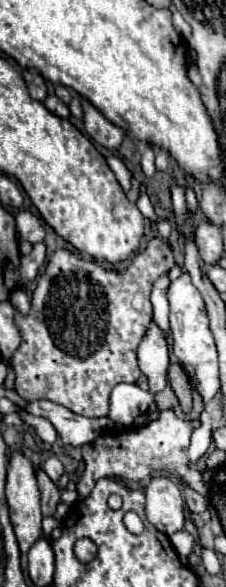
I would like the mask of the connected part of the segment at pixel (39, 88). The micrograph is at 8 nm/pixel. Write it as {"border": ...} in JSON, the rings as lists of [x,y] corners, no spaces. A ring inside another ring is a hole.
{"border":[[[25,71],[23,77],[25,77],[25,83],[27,83],[27,87],[29,87],[31,97],[35,97],[37,101],[43,101],[43,99],[47,97],[45,79],[43,79],[39,73],[35,73],[35,71]]]}

